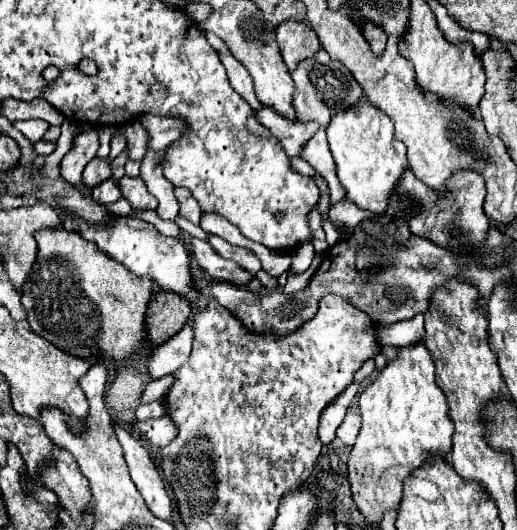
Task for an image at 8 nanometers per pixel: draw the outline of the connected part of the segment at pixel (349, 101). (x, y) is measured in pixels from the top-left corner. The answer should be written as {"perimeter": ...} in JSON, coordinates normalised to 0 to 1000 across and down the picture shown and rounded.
{"perimeter":[[[627,92],[615,96],[603,111],[580,115],[580,123],[565,134],[565,153],[569,153],[569,209],[580,232],[611,228],[619,240],[631,240],[646,213],[685,202],[700,183],[700,168],[681,145],[681,138],[673,138],[665,123],[634,108]]]}

